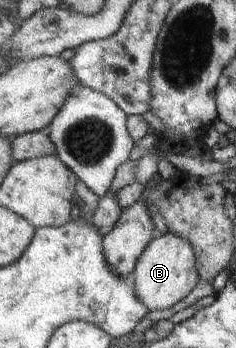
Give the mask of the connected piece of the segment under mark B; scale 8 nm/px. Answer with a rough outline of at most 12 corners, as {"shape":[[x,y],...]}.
{"shape":[[156,236],[132,276],[138,300],[168,310],[200,282],[194,246]]}

